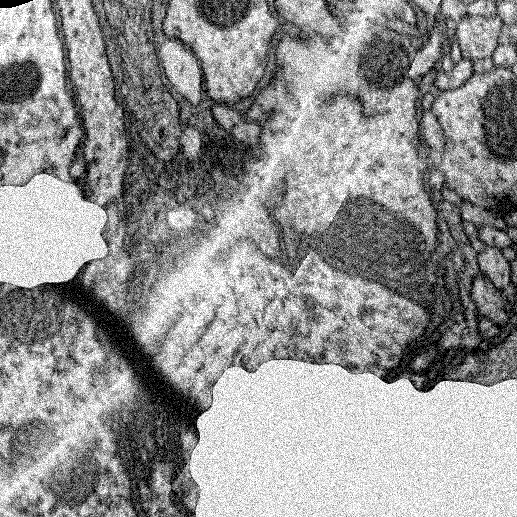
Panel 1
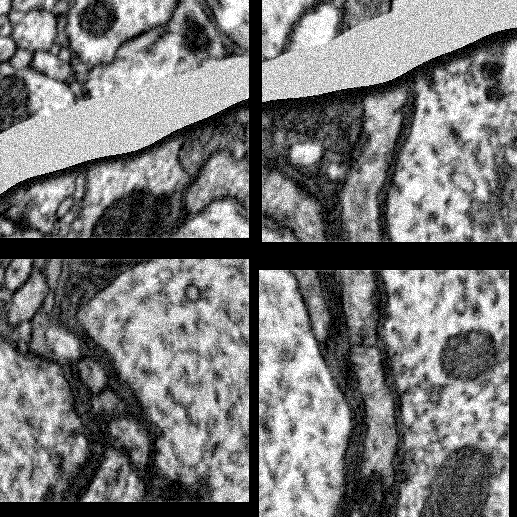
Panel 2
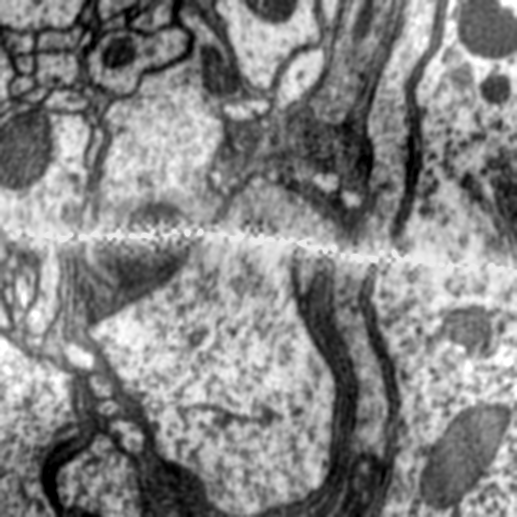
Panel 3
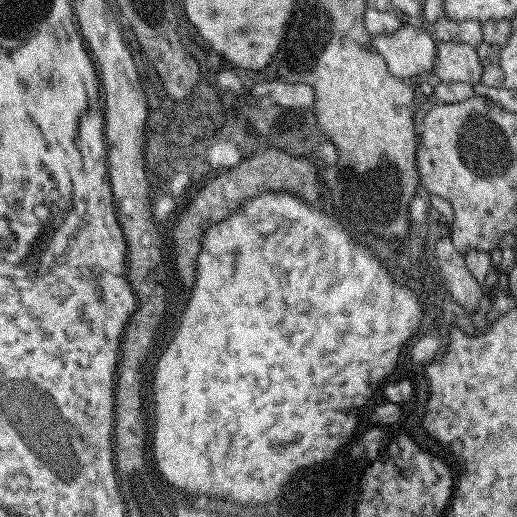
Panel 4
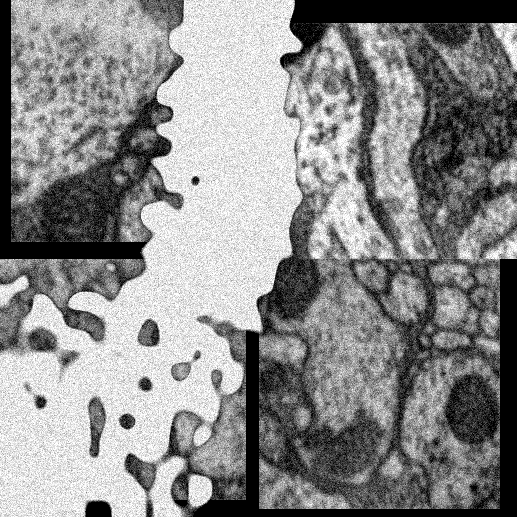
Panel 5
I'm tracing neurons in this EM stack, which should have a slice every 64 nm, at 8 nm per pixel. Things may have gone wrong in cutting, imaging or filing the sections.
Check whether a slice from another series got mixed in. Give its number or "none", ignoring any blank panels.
none

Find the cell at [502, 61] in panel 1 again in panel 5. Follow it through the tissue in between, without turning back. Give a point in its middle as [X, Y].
[491, 322]

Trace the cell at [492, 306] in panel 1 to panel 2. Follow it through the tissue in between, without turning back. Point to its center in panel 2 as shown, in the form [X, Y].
[25, 300]

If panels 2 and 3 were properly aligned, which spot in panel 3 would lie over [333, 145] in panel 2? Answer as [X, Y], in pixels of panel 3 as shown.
[346, 176]

